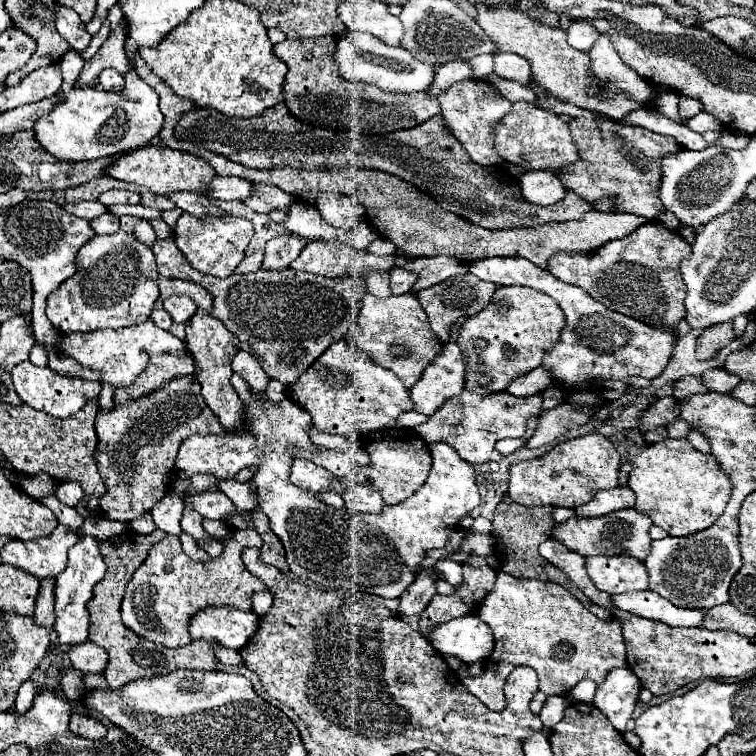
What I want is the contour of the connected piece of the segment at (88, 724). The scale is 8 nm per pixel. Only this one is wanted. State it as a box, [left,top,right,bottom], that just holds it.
[69,714,107,740]

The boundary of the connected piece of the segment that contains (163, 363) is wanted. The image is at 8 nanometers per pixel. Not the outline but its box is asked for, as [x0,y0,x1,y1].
[115,354,195,406]

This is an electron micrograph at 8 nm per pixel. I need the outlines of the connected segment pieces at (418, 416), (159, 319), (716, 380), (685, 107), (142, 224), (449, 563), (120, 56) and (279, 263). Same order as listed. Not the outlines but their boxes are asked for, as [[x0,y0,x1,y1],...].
[[397,410,427,428],[149,308,173,330],[701,368,741,392],[679,96,703,118],[135,220,157,246],[435,558,463,586],[75,20,131,88],[263,234,307,270]]

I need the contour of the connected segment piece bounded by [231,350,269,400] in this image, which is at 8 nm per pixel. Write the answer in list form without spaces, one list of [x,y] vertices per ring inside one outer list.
[[[239,350],[237,356],[231,362],[231,368],[233,368],[235,374],[239,374],[249,384],[249,388],[251,388],[251,392],[253,392],[255,398],[259,398],[259,400],[265,398],[269,376],[261,370],[259,362],[249,352]]]

